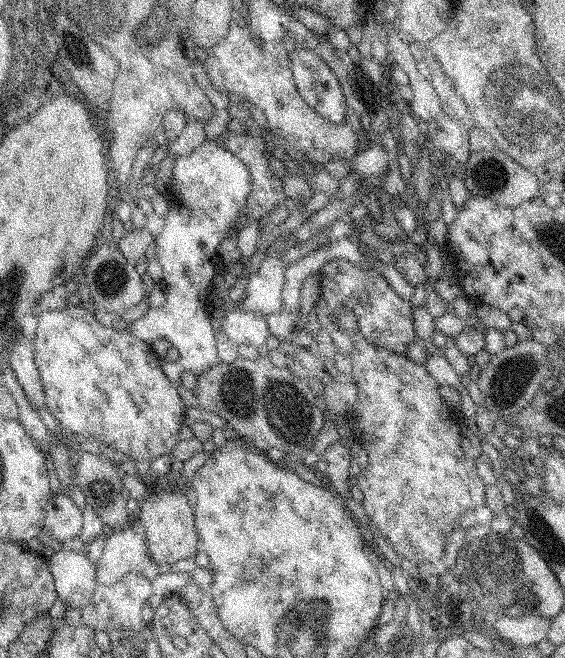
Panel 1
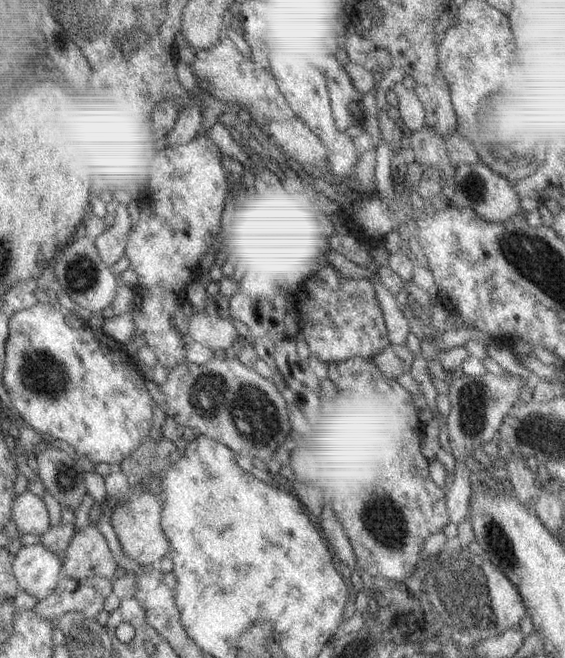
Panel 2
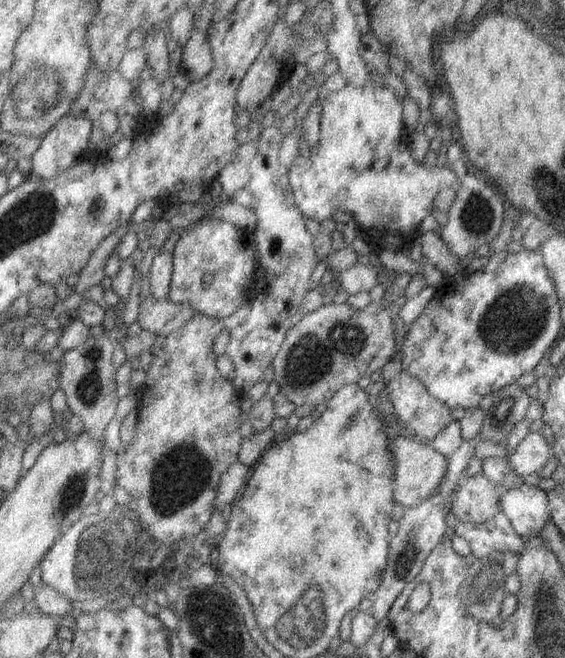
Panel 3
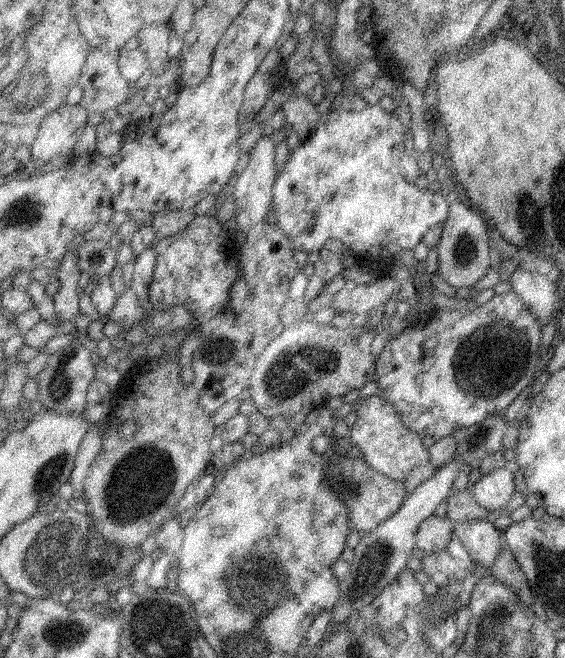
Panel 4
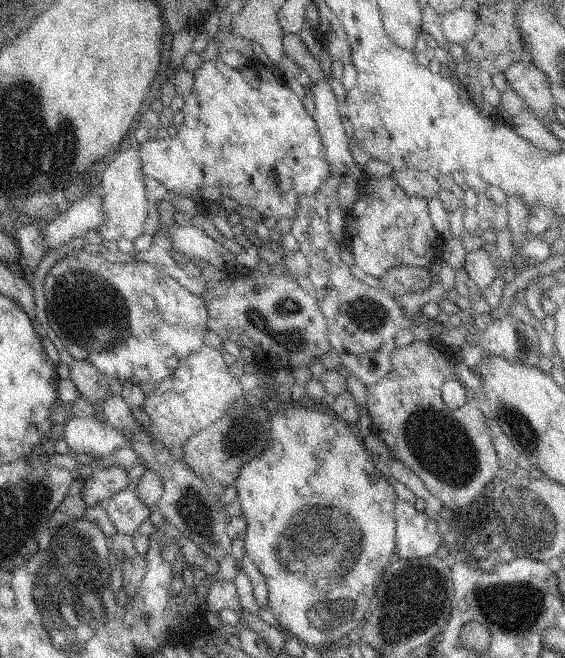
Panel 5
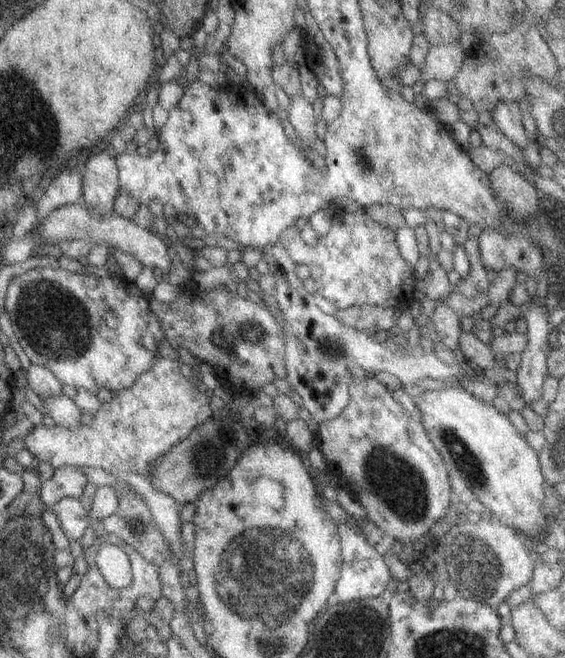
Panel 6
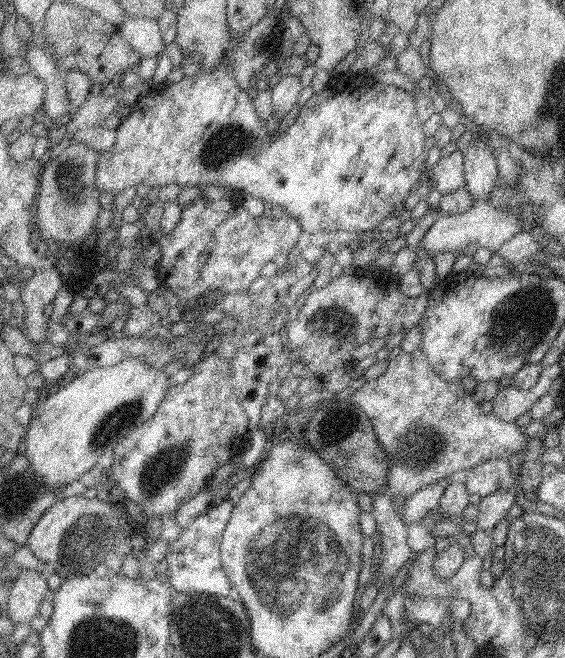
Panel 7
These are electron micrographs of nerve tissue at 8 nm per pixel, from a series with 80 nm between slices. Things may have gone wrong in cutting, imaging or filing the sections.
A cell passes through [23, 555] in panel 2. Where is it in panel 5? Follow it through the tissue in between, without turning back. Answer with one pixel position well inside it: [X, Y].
[102, 483]

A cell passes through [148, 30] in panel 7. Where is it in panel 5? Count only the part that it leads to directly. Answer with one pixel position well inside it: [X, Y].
[458, 26]

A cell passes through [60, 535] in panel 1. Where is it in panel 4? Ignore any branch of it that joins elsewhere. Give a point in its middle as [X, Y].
[493, 491]

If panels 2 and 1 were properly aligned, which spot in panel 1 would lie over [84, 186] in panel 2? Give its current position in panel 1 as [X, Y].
[103, 184]

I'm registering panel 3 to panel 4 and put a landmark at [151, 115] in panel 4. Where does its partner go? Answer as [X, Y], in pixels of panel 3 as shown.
[153, 108]

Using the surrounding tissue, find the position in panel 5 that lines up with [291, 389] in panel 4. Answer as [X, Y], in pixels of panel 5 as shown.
[291, 348]

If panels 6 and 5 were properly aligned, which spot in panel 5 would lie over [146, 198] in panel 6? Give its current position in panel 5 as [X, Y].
[171, 180]

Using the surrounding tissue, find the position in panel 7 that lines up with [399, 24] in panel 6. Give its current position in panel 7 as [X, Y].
[190, 8]

